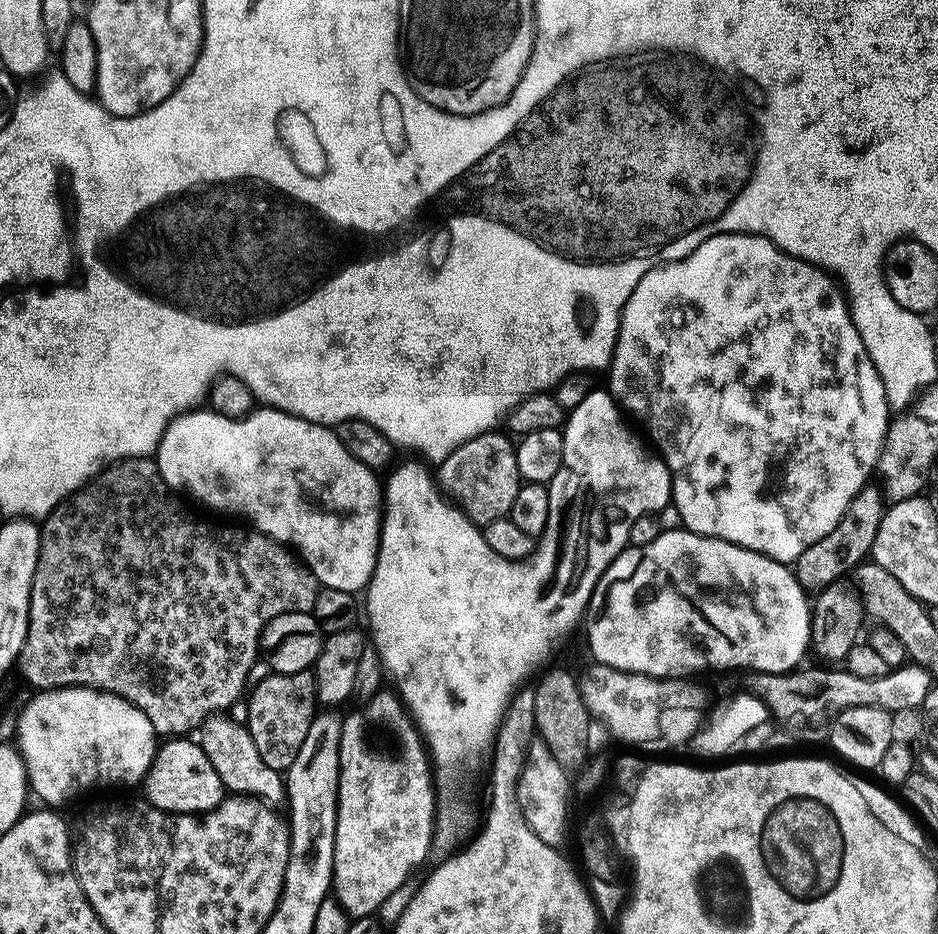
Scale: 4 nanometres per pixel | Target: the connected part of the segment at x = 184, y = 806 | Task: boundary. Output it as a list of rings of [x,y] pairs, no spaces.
[[[168,738],[156,749],[156,757],[147,776],[142,781],[142,789],[147,803],[163,812],[177,814],[205,814],[219,807],[225,799],[224,783],[218,778],[210,758],[200,749],[199,743],[192,738]]]

